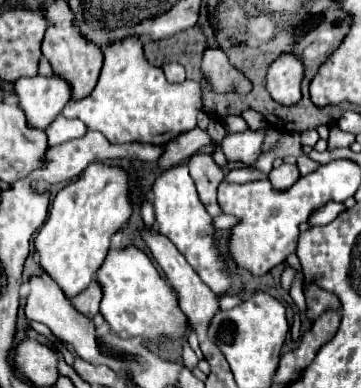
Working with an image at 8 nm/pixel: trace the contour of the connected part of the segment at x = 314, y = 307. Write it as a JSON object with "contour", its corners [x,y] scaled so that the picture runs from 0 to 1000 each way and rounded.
{"contour":[[[853,737],[853,747],[848,747],[848,784],[853,784],[848,814],[859,825],[875,825],[881,809],[892,809],[909,794],[931,794],[931,799],[942,794],[942,773],[920,753],[892,747],[886,737]]]}

